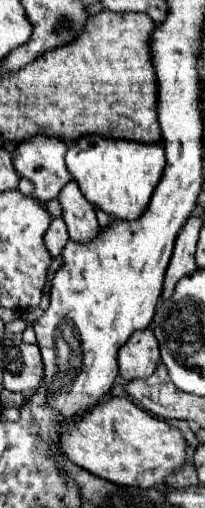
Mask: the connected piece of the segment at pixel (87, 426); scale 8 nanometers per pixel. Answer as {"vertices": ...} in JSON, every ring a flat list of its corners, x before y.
{"vertices":[[108,397,100,401,84,417,80,417,80,421,70,423,64,429,60,443,66,457,92,475,118,485,142,489,162,485,168,475,176,473,176,469,188,461,188,443,182,431,140,409,128,397]]}

